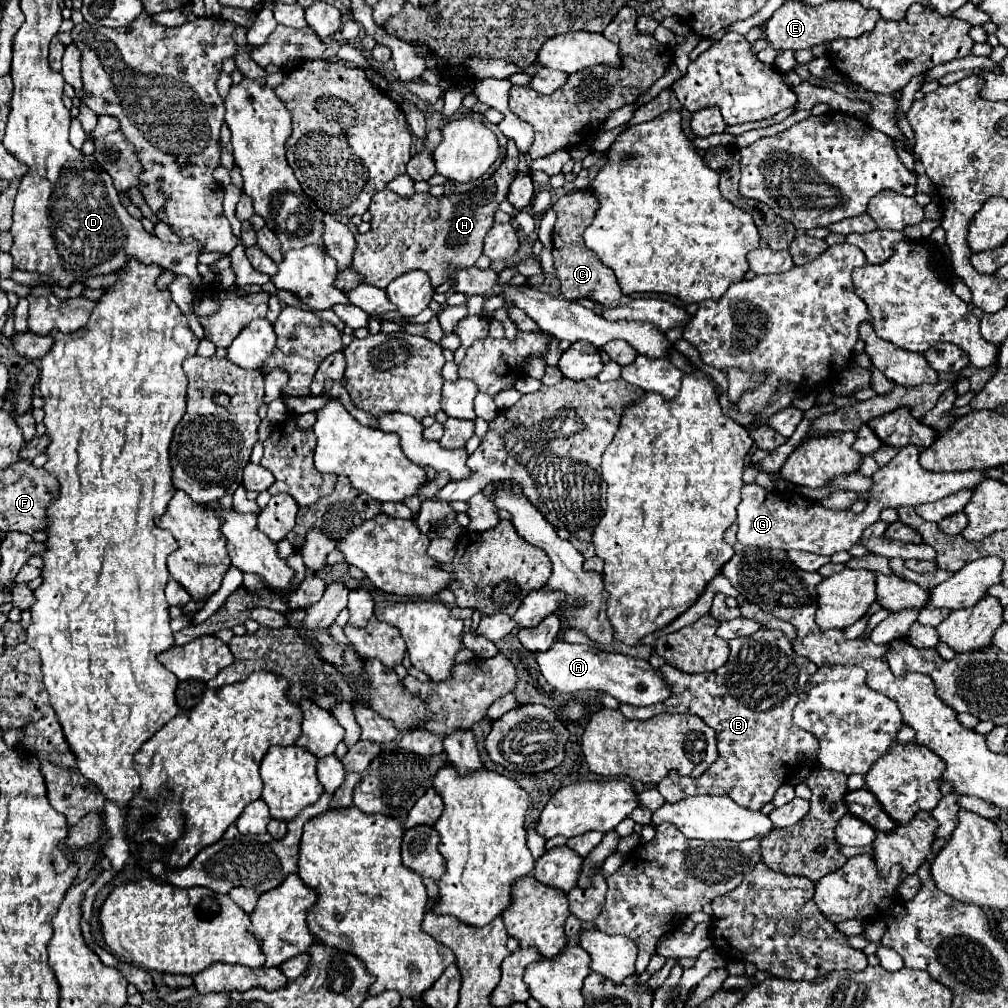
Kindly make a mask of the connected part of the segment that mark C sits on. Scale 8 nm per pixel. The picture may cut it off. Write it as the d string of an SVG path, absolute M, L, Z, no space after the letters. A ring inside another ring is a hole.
M583 189L583 191L571 191L563 197L559 197L553 205L557 213L557 223L553 229L553 265L555 265L555 275L561 283L561 293L565 299L575 301L583 297L591 297L593 301L601 303L603 307L615 307L621 299L621 289L619 283L613 275L613 271L591 251L587 249L583 241L583 231L591 225L597 209L599 209L599 199L595 197L593 191Z

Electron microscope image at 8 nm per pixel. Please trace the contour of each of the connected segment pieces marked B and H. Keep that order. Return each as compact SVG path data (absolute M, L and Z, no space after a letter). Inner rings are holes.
M759 629L749 637L731 639L729 647L731 655L727 663L711 673L691 675L677 667L663 665L659 671L667 683L671 683L671 699L647 707L621 705L619 709L627 719L647 719L657 713L693 713L715 729L719 749L717 761L697 779L675 775L675 771L667 775L667 779L657 785L667 801L691 795L729 795L739 805L757 811L771 801L773 791L783 785L787 777L799 771L801 761L797 753L807 753L811 759L817 759L815 751L819 743L815 743L815 737L791 721L791 711L799 701L799 693L809 675L817 671L817 665L795 655L789 639L779 629ZM763 701L781 703L759 711Z
M509 139L507 157L501 163L499 171L493 173L489 179L485 179L475 189L461 193L461 195L433 197L429 193L413 193L411 197L401 197L389 189L379 191L379 195L375 195L375 199L371 201L371 207L369 207L369 211L373 215L371 229L363 235L355 235L357 247L355 247L355 255L353 255L353 267L363 275L365 283L385 289L393 279L397 279L403 273L413 271L413 269L425 271L431 277L433 287L437 287L447 281L447 271L451 271L451 267L475 265L475 261L483 253L483 239L485 239L489 227L493 225L493 213L499 207L499 203L507 197L509 185L517 175L517 157L519 157L519 151L517 151L515 143Z

